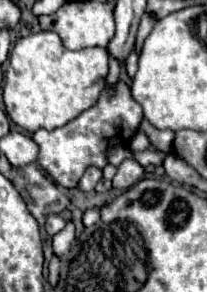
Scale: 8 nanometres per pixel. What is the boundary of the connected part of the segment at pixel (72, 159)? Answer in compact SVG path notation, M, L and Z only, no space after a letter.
M120 81L112 91L104 89L98 103L84 113L80 113L74 121L66 123L60 129L46 131L38 129L32 139L38 143L38 163L42 169L52 175L56 183L62 187L76 187L82 173L90 167L104 167L106 165L106 151L112 147L128 147L134 133L140 129L142 123L142 107L132 99L130 89L124 81Z

